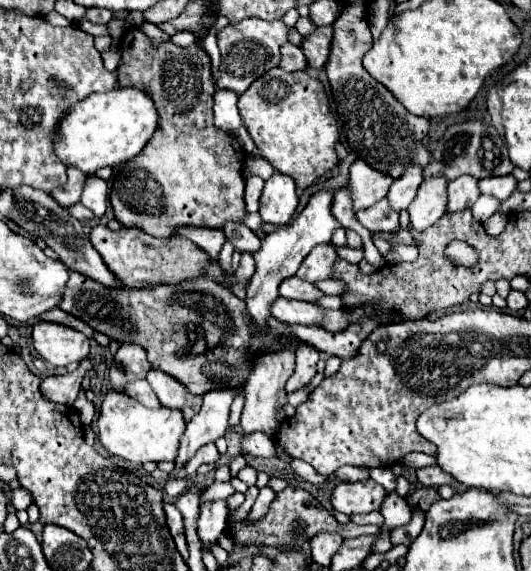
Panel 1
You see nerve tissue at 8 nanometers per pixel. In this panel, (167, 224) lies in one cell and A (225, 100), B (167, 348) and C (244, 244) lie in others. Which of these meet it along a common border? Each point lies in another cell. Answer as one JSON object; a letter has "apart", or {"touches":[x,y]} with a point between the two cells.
{"A":{"touches":[213,117]},"B":"apart","C":{"touches":[230,221]}}

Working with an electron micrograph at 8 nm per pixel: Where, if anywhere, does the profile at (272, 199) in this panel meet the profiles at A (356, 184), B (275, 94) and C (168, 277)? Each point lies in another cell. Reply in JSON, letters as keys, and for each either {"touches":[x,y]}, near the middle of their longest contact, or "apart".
{"A":"apart","B":{"touches":[290,177]},"C":"apart"}

